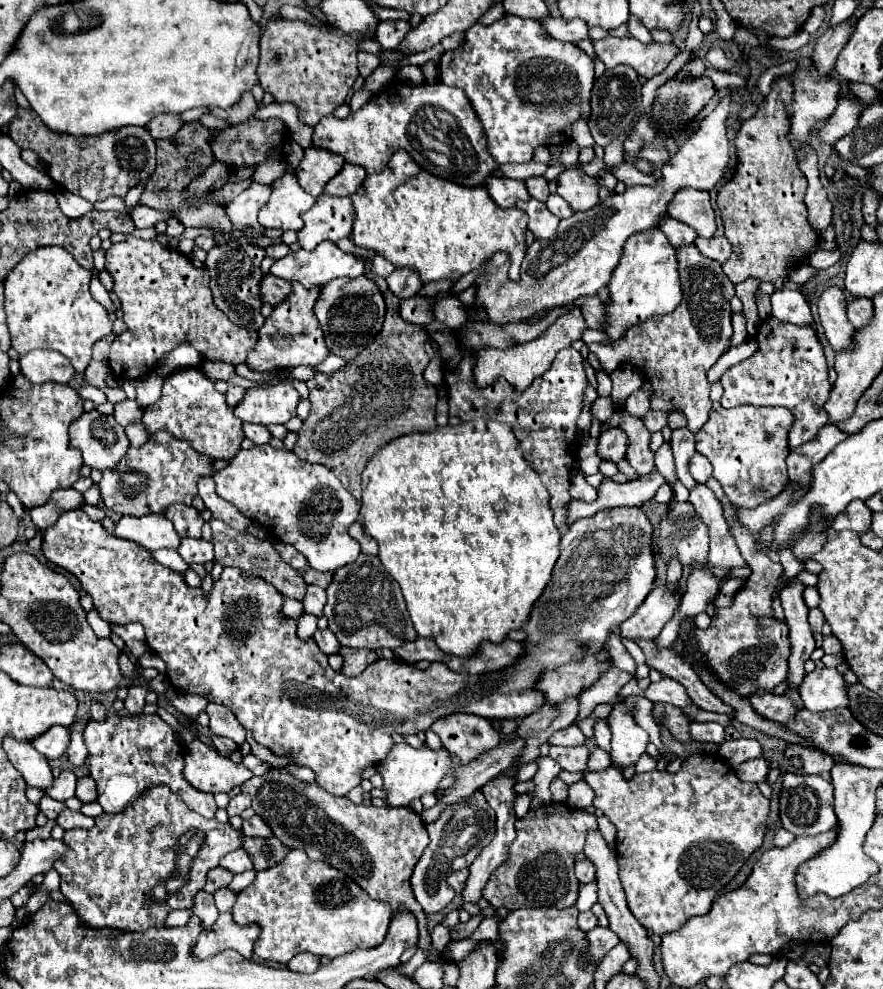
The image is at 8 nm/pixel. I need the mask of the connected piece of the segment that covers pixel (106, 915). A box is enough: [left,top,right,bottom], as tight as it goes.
[55,786,243,932]

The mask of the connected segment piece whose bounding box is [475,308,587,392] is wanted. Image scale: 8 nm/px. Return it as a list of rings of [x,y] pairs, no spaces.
[[[579,308],[571,310],[569,314],[561,316],[555,324],[551,324],[541,336],[537,336],[535,340],[531,342],[525,342],[525,344],[519,344],[517,348],[507,348],[507,350],[497,350],[497,348],[487,348],[483,352],[479,352],[479,358],[477,358],[477,366],[475,366],[475,380],[477,384],[481,386],[487,386],[491,384],[497,376],[505,376],[507,382],[511,382],[519,392],[523,392],[539,374],[547,372],[555,354],[567,346],[571,346],[573,340],[579,340],[583,330],[587,328]]]

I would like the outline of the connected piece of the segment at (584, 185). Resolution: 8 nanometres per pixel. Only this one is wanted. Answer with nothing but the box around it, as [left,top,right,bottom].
[557,168,599,210]

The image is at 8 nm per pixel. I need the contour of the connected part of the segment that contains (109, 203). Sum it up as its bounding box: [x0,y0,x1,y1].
[93,198,131,214]

